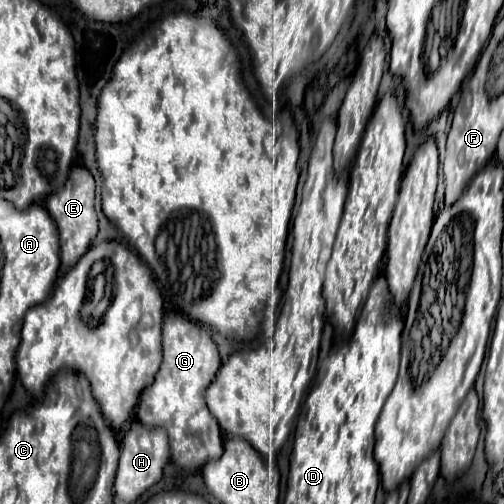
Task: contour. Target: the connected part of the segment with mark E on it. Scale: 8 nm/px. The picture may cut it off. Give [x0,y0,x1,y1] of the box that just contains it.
[46,167,98,269]

